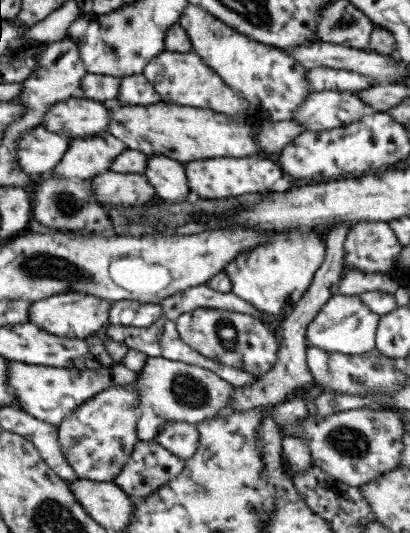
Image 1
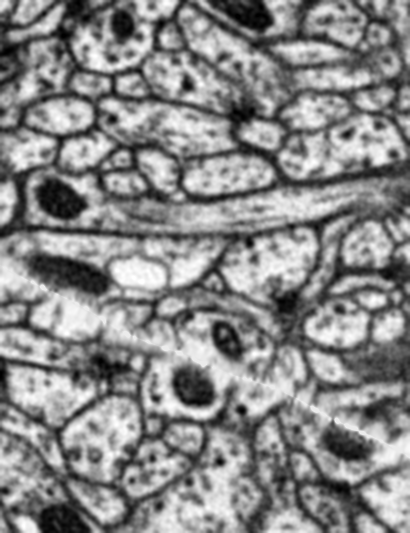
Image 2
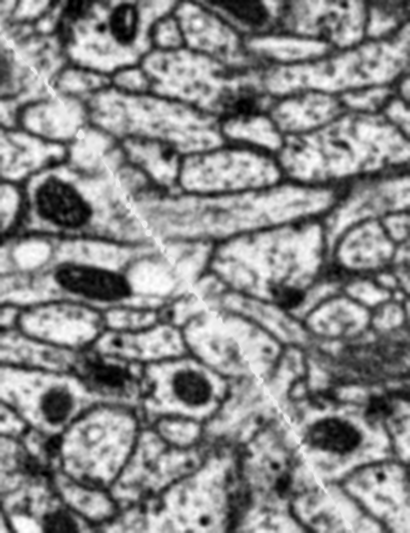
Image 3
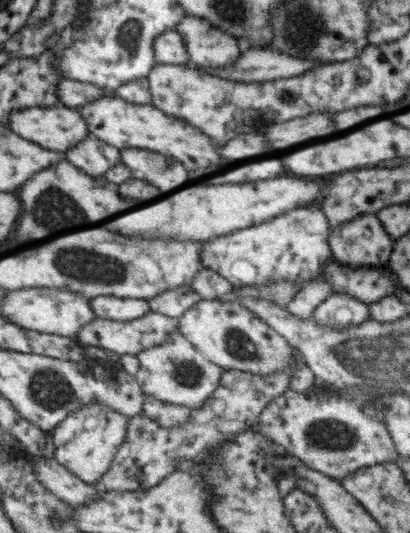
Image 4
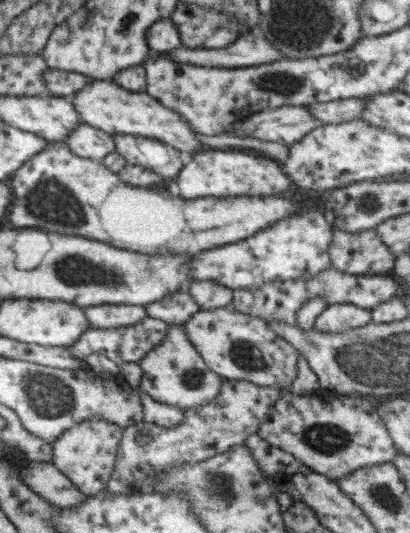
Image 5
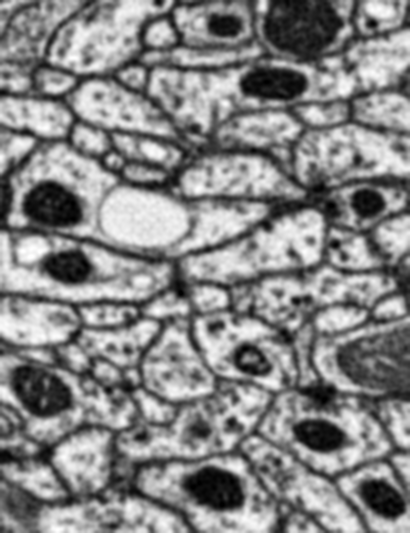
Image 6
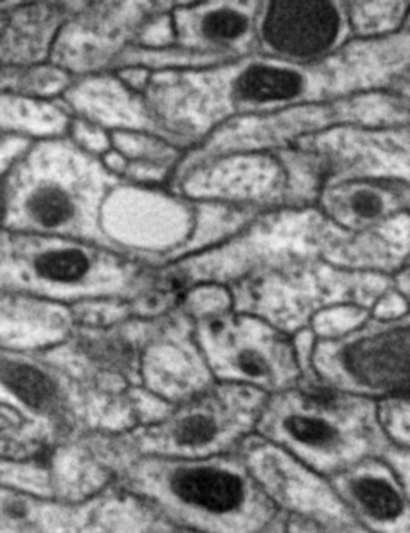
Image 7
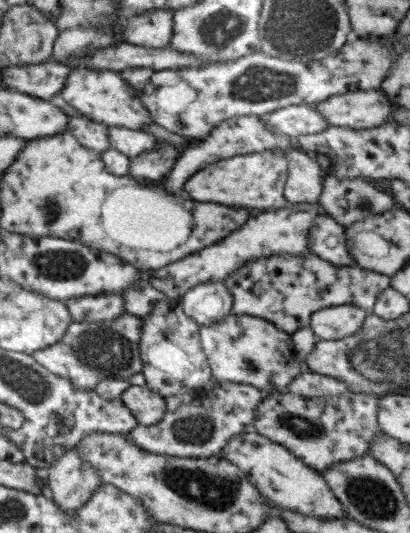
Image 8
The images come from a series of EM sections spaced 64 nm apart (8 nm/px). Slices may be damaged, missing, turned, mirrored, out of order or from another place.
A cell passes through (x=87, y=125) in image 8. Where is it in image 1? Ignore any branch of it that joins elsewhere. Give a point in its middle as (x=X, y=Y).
(x=88, y=157)

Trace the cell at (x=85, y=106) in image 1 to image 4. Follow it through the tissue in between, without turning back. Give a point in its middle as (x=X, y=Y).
(x=57, y=129)

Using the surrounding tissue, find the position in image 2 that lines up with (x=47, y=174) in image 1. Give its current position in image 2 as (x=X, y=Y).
(x=43, y=172)

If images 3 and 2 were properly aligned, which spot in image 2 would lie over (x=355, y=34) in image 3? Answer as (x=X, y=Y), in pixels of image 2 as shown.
(x=354, y=36)

